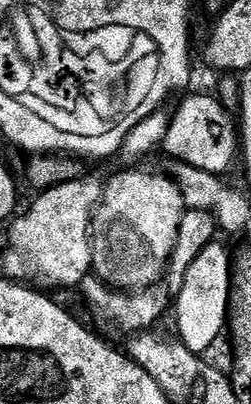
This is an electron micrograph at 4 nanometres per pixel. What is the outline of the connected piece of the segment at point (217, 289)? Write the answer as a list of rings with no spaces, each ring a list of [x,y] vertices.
[[[218,241],[206,246],[199,257],[194,259],[186,279],[174,297],[173,314],[176,313],[177,336],[188,350],[205,354],[223,334],[227,324],[229,283],[231,281],[231,256]]]

